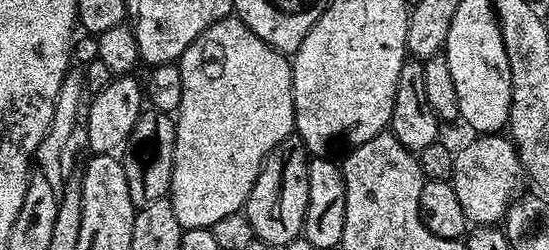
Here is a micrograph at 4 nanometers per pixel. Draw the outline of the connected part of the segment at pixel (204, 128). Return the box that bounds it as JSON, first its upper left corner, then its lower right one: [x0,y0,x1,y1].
[167,16,294,230]

